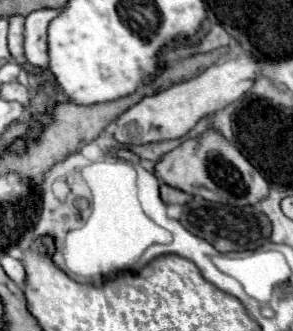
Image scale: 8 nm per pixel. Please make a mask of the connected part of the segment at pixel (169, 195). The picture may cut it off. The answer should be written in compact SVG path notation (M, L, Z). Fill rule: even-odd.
M161 182L161 198L163 198L165 204L185 204L187 202L185 192L181 192L177 188L171 188L165 182Z

